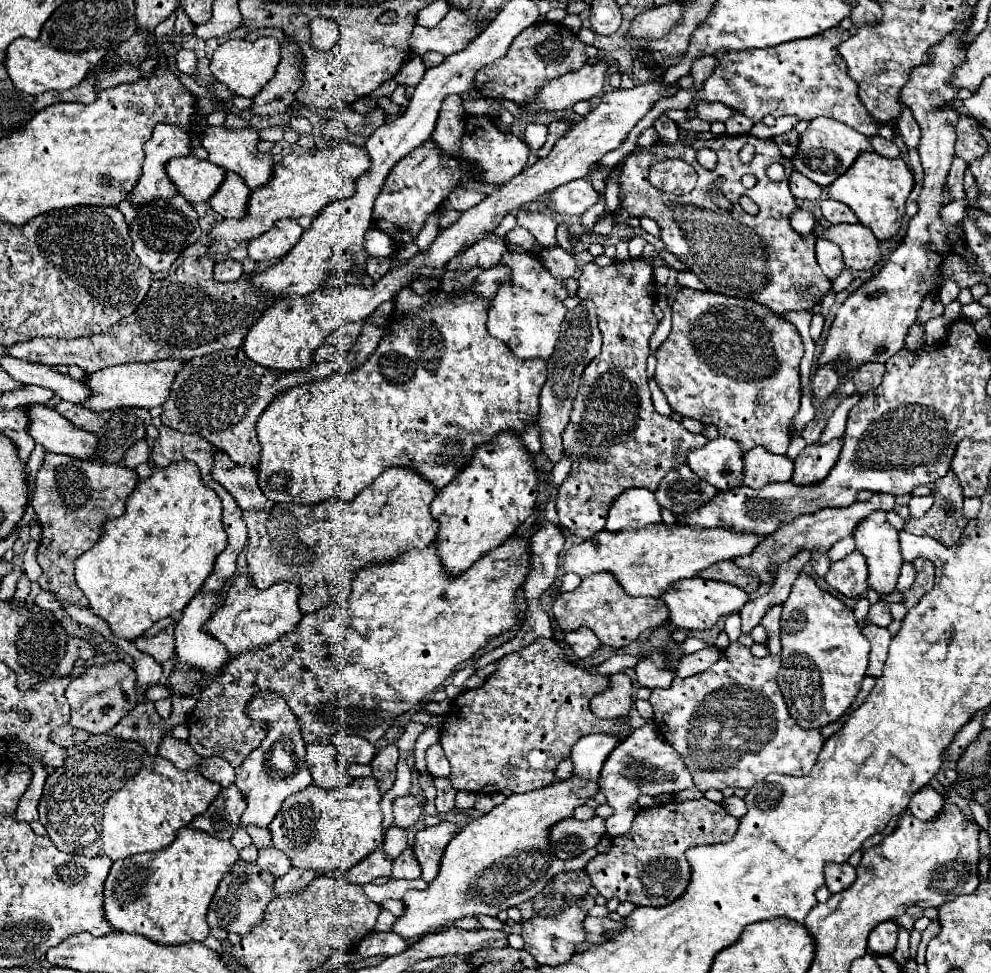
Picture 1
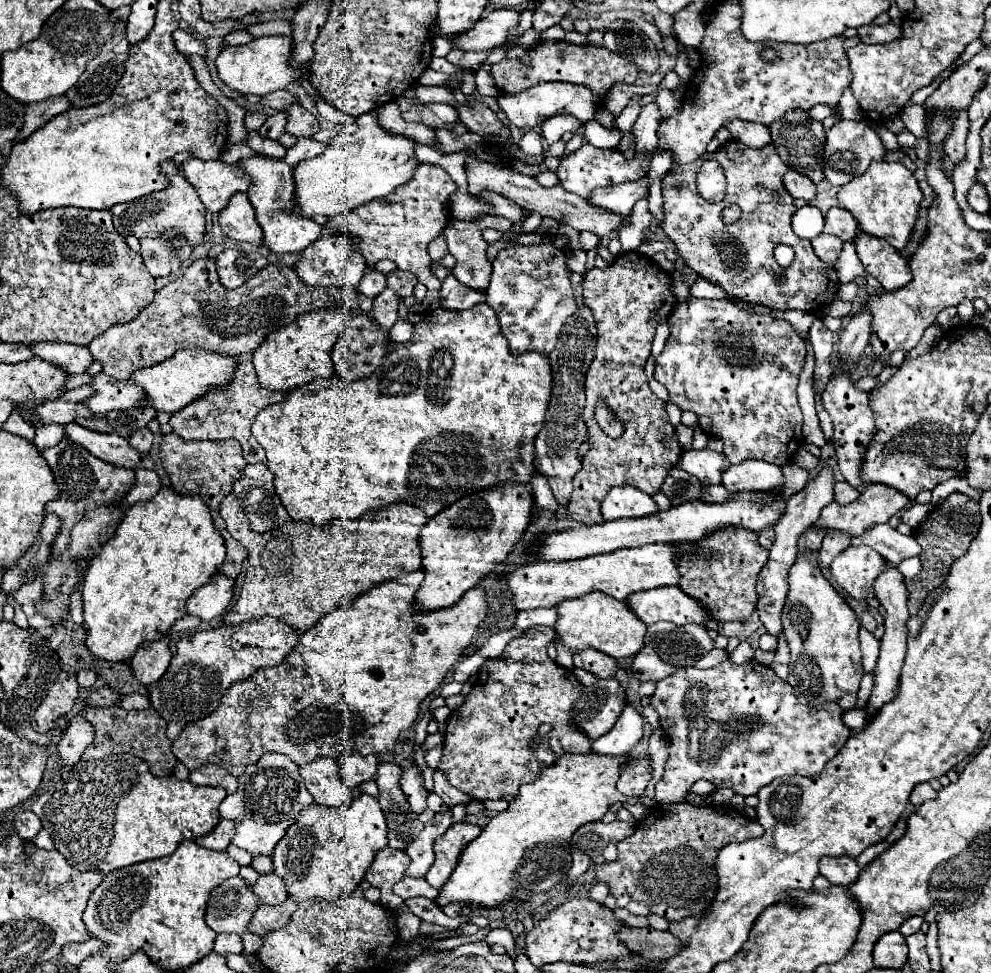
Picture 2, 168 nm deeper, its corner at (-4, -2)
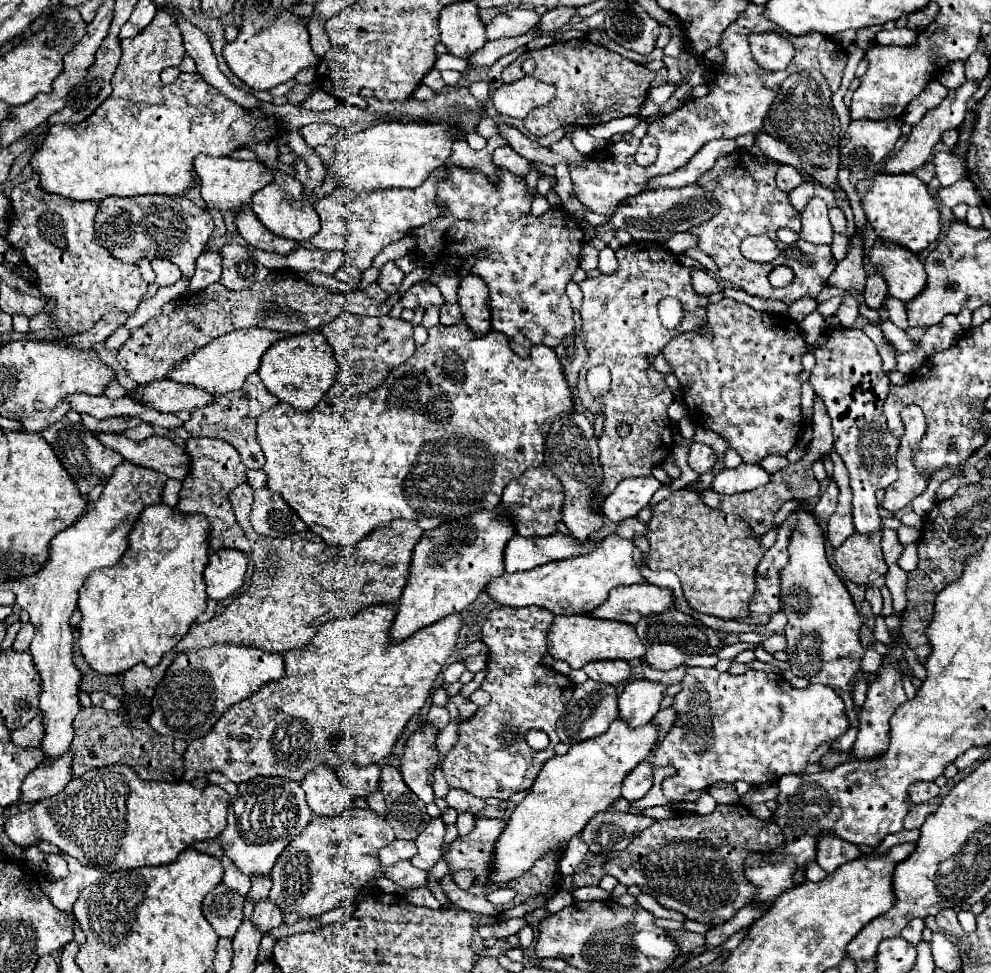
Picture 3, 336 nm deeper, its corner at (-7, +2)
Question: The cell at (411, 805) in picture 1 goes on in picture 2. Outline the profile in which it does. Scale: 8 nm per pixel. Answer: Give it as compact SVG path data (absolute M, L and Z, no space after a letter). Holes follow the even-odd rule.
M413 765L409 771L405 771L401 775L401 789L403 789L403 793L407 797L407 803L409 803L413 813L419 815L427 809L427 803L425 803L427 789L423 785L423 773L417 765Z

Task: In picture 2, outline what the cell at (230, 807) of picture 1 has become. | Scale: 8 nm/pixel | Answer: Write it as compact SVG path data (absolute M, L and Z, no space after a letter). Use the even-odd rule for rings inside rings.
M219 819L217 827L209 833L209 835L203 835L199 839L195 839L199 845L207 847L207 849L215 849L215 851L225 851L233 839L233 821L231 819Z

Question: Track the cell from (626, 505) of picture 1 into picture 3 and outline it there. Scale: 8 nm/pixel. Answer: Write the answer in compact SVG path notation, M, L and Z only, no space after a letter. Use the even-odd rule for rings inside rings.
M654 477L624 479L602 503L602 515L614 523L620 523L620 519L636 517L638 511L642 511L650 503L658 487L660 481L656 481Z

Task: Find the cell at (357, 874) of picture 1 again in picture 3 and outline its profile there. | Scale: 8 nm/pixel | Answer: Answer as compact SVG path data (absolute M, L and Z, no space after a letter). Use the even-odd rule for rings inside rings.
M396 839L392 841L388 847L380 849L380 861L382 861L382 871L392 867L394 863L402 861L402 859L412 859L416 855L416 845L414 841L404 841L404 839Z

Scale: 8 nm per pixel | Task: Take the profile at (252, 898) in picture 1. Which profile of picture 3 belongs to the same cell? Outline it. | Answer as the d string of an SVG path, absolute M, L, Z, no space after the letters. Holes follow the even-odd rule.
M220 883L202 901L202 913L220 937L232 939L242 923L244 897Z

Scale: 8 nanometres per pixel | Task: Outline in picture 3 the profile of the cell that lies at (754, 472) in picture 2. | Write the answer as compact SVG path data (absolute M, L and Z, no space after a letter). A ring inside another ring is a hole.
M742 463L734 469L722 469L710 489L716 493L724 493L724 495L734 495L734 493L744 493L744 491L752 491L764 483L768 483L770 475L760 467L760 465L748 465Z

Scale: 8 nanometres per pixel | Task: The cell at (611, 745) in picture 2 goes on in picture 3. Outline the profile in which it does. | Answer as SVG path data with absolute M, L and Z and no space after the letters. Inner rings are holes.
M636 679L624 687L624 693L618 699L620 719L624 719L630 727L640 727L650 723L650 719L660 711L660 701L664 699L666 685Z

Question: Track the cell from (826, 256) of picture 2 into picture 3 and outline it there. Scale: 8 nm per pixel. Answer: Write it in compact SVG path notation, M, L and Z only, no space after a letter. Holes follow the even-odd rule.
M814 197L808 207L800 213L802 231L800 237L814 245L830 245L832 243L832 225L828 221L828 207L820 197Z

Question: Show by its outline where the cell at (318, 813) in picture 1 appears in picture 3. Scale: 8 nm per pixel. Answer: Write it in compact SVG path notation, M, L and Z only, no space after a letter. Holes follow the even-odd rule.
M350 809L340 817L314 817L308 827L280 853L272 869L272 889L268 899L284 911L298 913L300 919L314 919L336 909L342 901L354 901L360 889L378 877L378 851L394 841L394 831L386 819L370 809Z

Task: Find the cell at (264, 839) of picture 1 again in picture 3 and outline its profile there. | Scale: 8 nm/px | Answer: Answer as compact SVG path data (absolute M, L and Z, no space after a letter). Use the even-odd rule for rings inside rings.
M264 877L264 879L252 879L252 889L248 891L246 899L250 899L252 903L258 903L260 899L268 897L268 891L272 887L272 879Z

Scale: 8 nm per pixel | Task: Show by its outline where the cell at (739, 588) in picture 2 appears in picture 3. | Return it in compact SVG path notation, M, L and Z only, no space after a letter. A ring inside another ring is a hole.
M680 489L654 505L652 519L648 521L648 543L648 567L652 571L674 571L692 609L720 619L742 619L750 613L748 601L756 591L754 573L762 551L760 539L752 537L748 523L740 515L714 511L698 493Z

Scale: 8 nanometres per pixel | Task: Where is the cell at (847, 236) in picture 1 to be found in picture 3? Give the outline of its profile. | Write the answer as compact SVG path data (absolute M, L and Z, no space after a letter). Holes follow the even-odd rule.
M878 241L868 251L868 261L884 275L890 297L900 299L902 303L912 301L926 285L924 263L898 243Z

